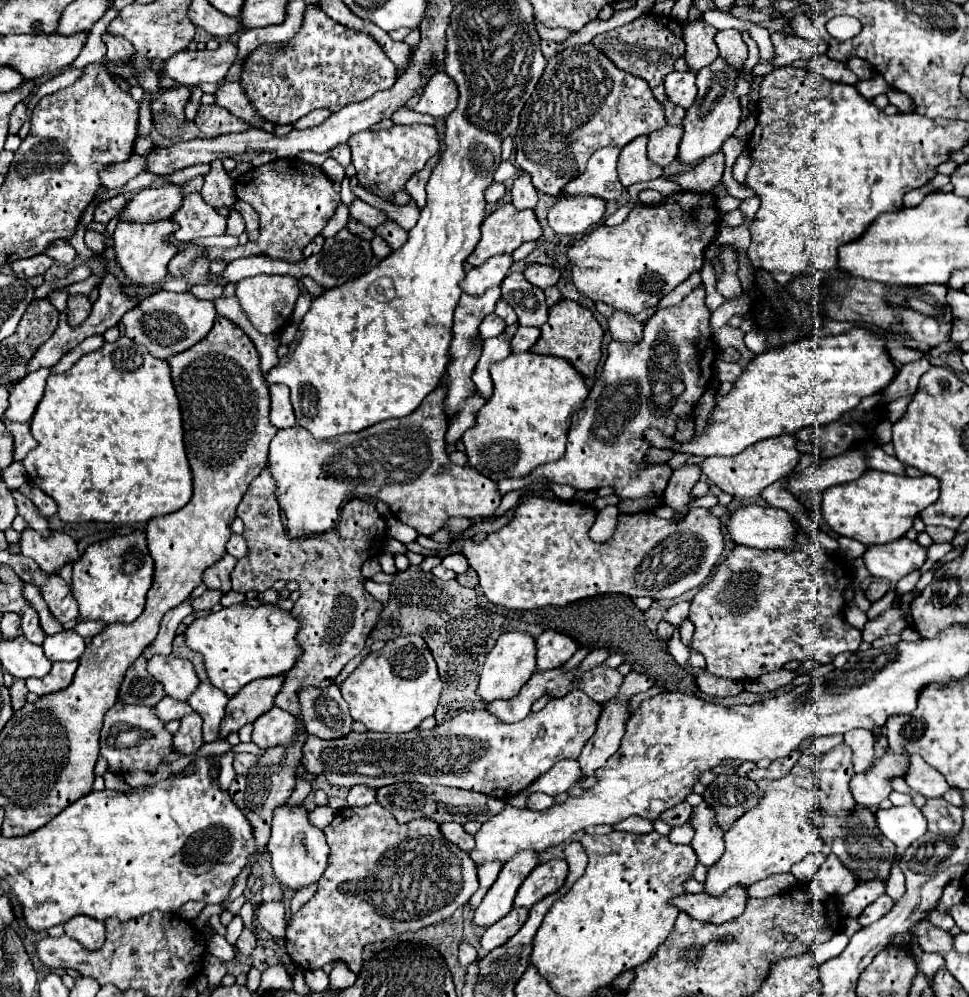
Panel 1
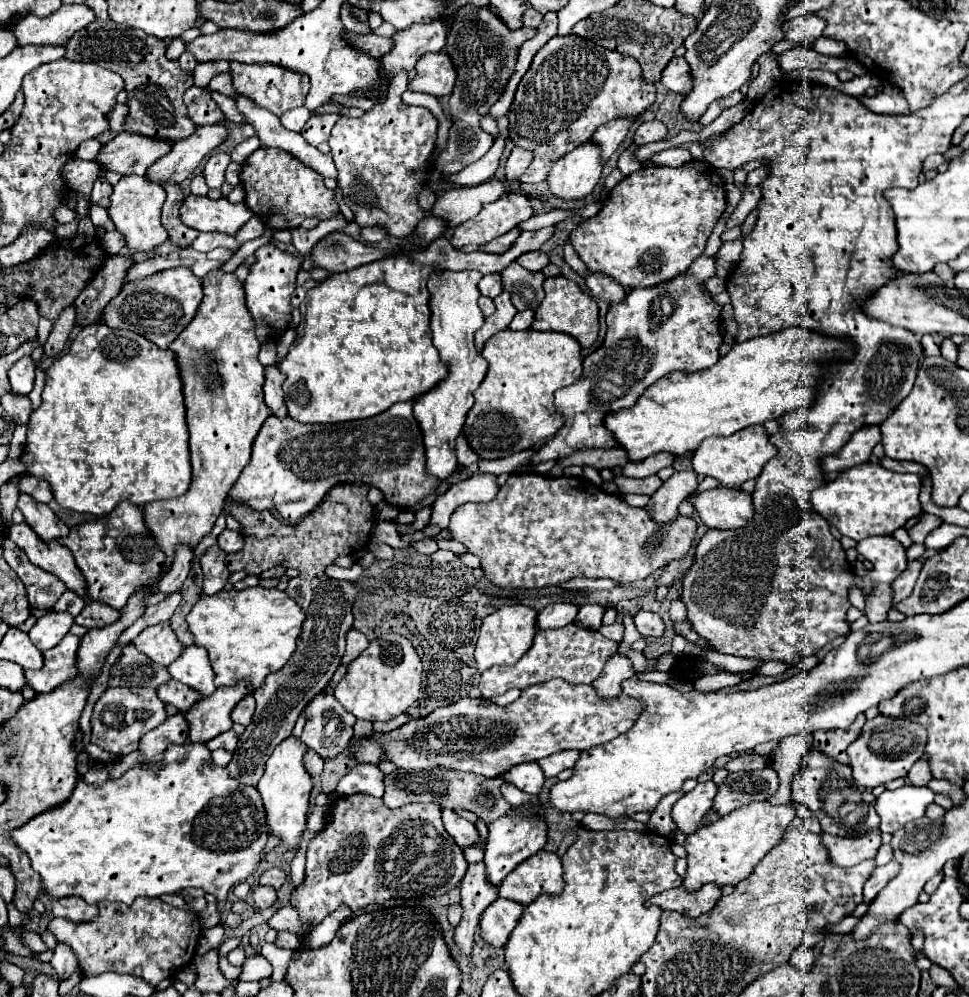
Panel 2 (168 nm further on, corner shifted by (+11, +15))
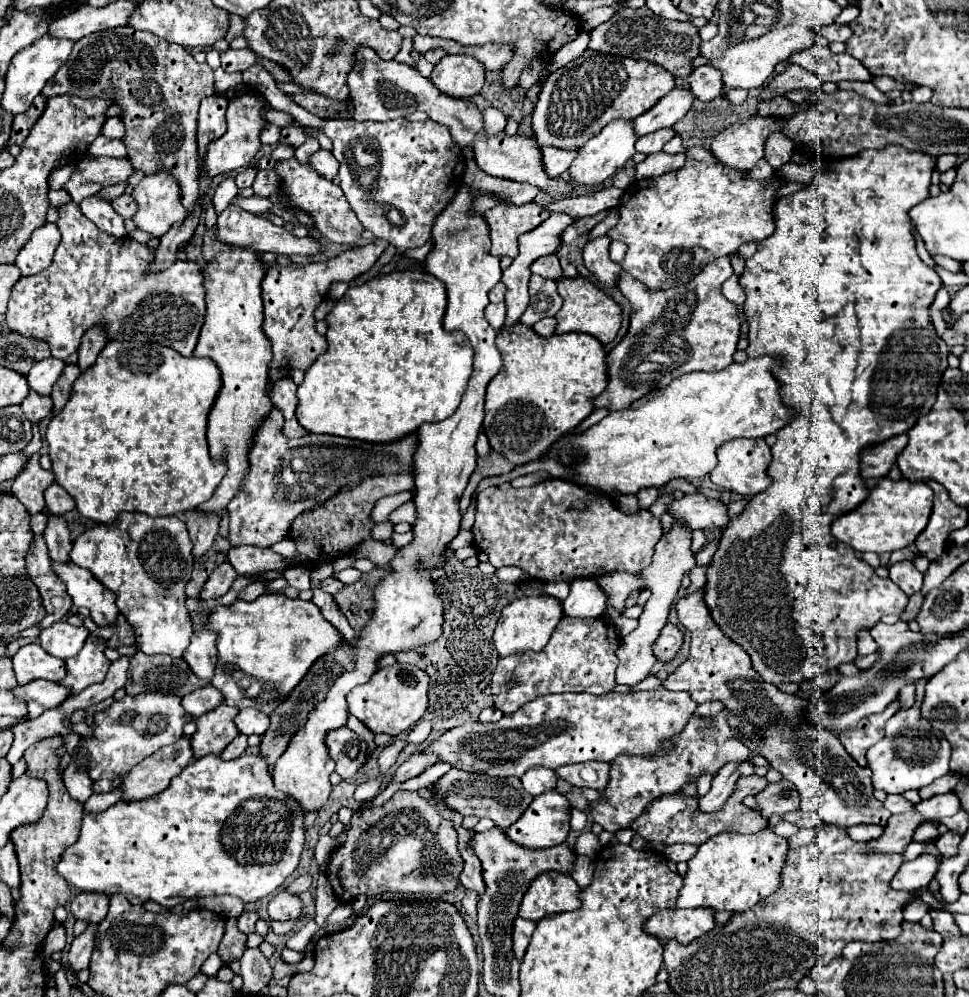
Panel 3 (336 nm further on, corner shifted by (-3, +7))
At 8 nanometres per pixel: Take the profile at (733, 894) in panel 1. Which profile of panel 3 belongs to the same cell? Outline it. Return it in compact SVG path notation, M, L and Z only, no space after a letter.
M663 909L651 915L643 929L667 943L671 939L689 945L693 939L709 933L715 927L715 913L711 909Z

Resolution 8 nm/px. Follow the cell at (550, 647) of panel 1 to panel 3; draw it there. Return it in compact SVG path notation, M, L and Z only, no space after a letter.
M575 579L571 581L569 597L563 601L563 611L569 617L595 619L605 611L605 593L595 579Z

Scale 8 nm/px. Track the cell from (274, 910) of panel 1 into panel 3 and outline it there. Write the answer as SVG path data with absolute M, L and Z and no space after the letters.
M281 891L269 901L269 917L277 921L289 921L297 919L301 913L301 899L293 893Z

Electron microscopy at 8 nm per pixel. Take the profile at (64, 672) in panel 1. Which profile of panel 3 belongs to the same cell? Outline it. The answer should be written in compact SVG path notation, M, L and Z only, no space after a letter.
M89 635L85 641L85 647L71 659L65 661L67 675L61 681L65 687L71 689L71 693L81 693L93 683L101 683L107 675L107 669L111 661L105 657L105 641L99 637Z

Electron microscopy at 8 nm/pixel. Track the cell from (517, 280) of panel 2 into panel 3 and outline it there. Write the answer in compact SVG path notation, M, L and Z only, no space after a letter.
M533 275L529 281L529 305L521 317L521 323L535 325L543 317L553 317L561 309L563 301L557 293L557 285L551 279Z

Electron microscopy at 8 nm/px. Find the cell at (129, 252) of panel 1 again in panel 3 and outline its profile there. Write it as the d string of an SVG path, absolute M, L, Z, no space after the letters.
M167 171L145 175L133 189L133 197L139 205L139 211L133 217L135 225L155 237L163 237L175 223L181 223L187 217L179 183Z

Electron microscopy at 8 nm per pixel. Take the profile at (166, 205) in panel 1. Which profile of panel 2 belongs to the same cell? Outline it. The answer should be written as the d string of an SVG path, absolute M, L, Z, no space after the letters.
M221 123L197 127L191 137L177 141L171 153L155 161L155 165L147 169L145 179L157 185L165 185L165 181L173 181L175 185L179 185L193 173L193 169L207 153L211 153L221 141L225 141L225 137L227 131Z

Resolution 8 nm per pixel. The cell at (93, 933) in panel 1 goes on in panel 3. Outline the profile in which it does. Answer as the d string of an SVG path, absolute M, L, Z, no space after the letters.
M79 893L71 901L71 913L75 919L83 919L87 923L101 923L109 909L109 897L103 893Z

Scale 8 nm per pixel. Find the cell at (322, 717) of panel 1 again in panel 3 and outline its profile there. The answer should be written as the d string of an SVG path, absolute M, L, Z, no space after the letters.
M335 729L327 735L327 747L331 759L337 763L337 773L341 779L353 777L359 767L367 761L367 743L363 737L353 733L351 729Z

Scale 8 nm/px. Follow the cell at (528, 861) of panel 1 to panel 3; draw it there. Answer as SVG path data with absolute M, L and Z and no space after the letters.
M559 791L543 793L533 799L523 817L507 829L507 837L527 849L545 849L567 839L571 805Z

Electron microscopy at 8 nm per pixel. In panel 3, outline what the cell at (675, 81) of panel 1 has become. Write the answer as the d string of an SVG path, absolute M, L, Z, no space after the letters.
M705 65L695 69L689 75L689 89L695 93L699 101L711 101L715 97L721 97L723 93L723 79L719 69Z

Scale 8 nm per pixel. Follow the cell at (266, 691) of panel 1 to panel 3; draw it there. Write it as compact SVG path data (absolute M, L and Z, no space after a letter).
M219 705L217 709L201 715L195 719L197 731L195 737L191 737L193 757L199 759L203 755L221 755L223 749L239 735L235 729L233 717L237 715L235 707Z

